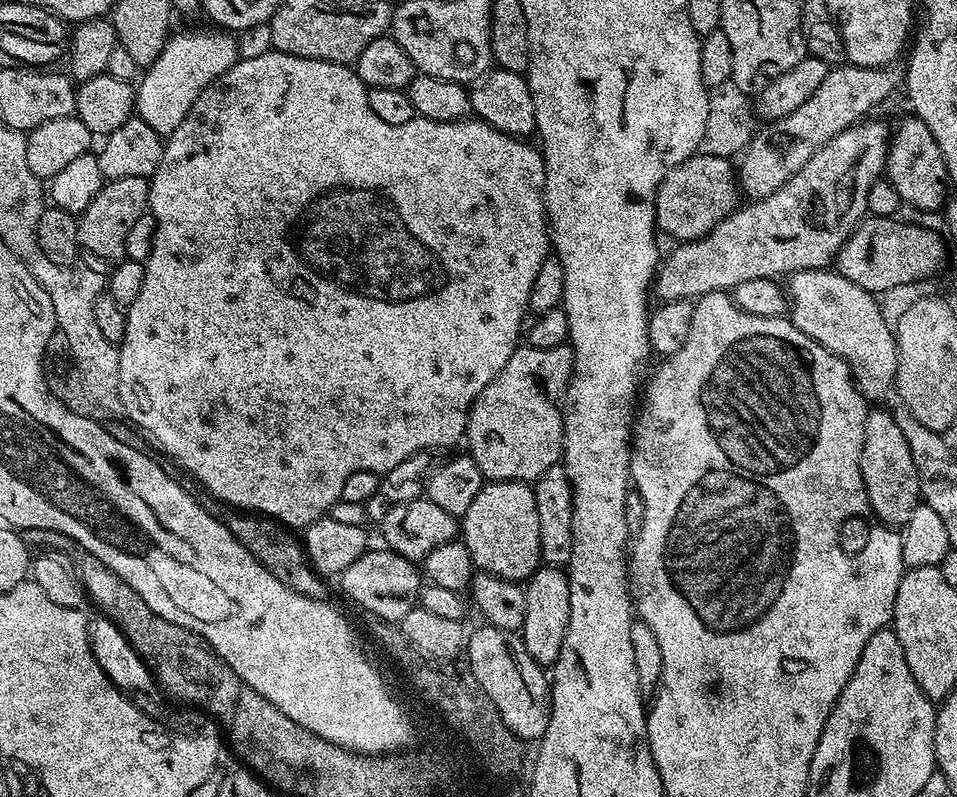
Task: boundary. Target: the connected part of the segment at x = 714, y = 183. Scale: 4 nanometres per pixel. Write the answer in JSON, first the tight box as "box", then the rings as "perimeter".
{"box":[656,154,742,242],"perimeter":[[[697,154],[674,166],[662,178],[656,191],[656,227],[673,236],[673,241],[687,242],[702,238],[714,226],[725,220],[738,207],[742,193],[738,187],[738,172],[726,157]]]}

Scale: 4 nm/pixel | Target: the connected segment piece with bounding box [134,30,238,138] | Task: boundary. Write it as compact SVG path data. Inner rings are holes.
M224 30L212 31L216 32L180 32L177 36L176 33L169 35L166 46L158 54L158 58L154 58L154 62L143 69L135 85L135 115L141 116L146 126L150 126L150 130L154 130L162 138L171 136L174 130L178 130L178 126L182 126L182 118L190 114L190 106L194 106L198 94L202 94L204 88L209 88L216 79L226 74L226 70L233 68L237 62L236 44L231 40L233 37Z

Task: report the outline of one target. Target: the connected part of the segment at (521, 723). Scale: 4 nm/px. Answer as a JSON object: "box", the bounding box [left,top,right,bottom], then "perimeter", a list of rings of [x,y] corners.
{"box":[466,626,552,742],"perimeter":[[[480,626],[476,633],[466,640],[466,657],[468,668],[472,671],[471,679],[476,687],[482,689],[490,702],[502,714],[502,722],[513,736],[525,742],[539,742],[550,726],[552,713],[552,690],[550,676],[526,650],[523,635],[498,630],[491,626]]]}

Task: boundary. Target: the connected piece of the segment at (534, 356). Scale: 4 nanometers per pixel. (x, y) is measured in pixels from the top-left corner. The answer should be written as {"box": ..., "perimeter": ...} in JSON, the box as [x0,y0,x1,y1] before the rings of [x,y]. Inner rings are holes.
{"box":[467,344,572,482],"perimeter":[[[563,344],[550,350],[517,347],[516,353],[482,390],[468,411],[467,455],[482,470],[485,481],[535,482],[550,466],[561,463],[564,450],[564,418],[544,388],[567,389],[572,378],[572,349]]]}

